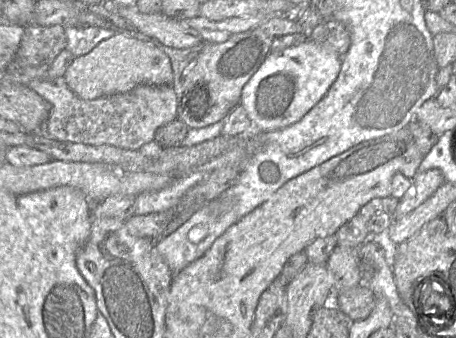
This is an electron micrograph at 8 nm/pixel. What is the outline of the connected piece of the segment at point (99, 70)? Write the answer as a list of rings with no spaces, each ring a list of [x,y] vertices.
[[[118,31],[101,41],[89,53],[75,57],[63,77],[78,97],[92,100],[127,92],[140,84],[172,85],[173,70],[169,57],[151,43],[151,38],[137,31]]]

